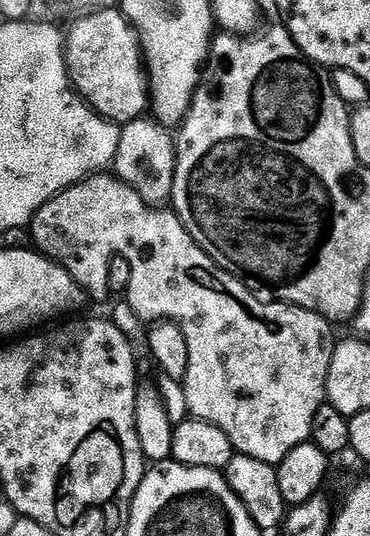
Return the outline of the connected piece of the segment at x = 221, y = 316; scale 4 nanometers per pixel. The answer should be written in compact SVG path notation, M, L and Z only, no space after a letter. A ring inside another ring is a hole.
M100 173L91 176L89 179L82 179L77 185L73 185L53 197L36 213L34 219L31 220L29 230L34 250L37 249L41 254L48 255L48 260L51 263L64 267L68 271L68 278L76 281L77 285L83 287L84 292L88 296L91 294L95 299L108 298L107 265L109 257L115 256L129 261L131 280L125 292L125 300L127 299L128 305L131 306L132 313L139 319L147 319L146 321L172 319L181 329L181 333L185 333L185 342L189 345L189 369L185 373L183 380L181 380L181 384L185 401L187 402L187 410L194 418L220 427L229 437L232 448L238 454L257 457L257 461L278 465L290 451L297 449L297 445L310 440L311 430L313 429L313 417L317 417L317 409L321 409L327 403L326 378L329 377L330 362L333 361L337 344L337 336L335 337L334 333L331 332L334 331L333 325L325 317L321 317L309 309L294 307L292 303L281 303L278 301L262 303L250 291L252 288L244 280L234 279L229 273L225 273L195 244L193 237L185 229L185 225L179 220L174 210L152 209L134 189L124 184L122 180L111 173Z

